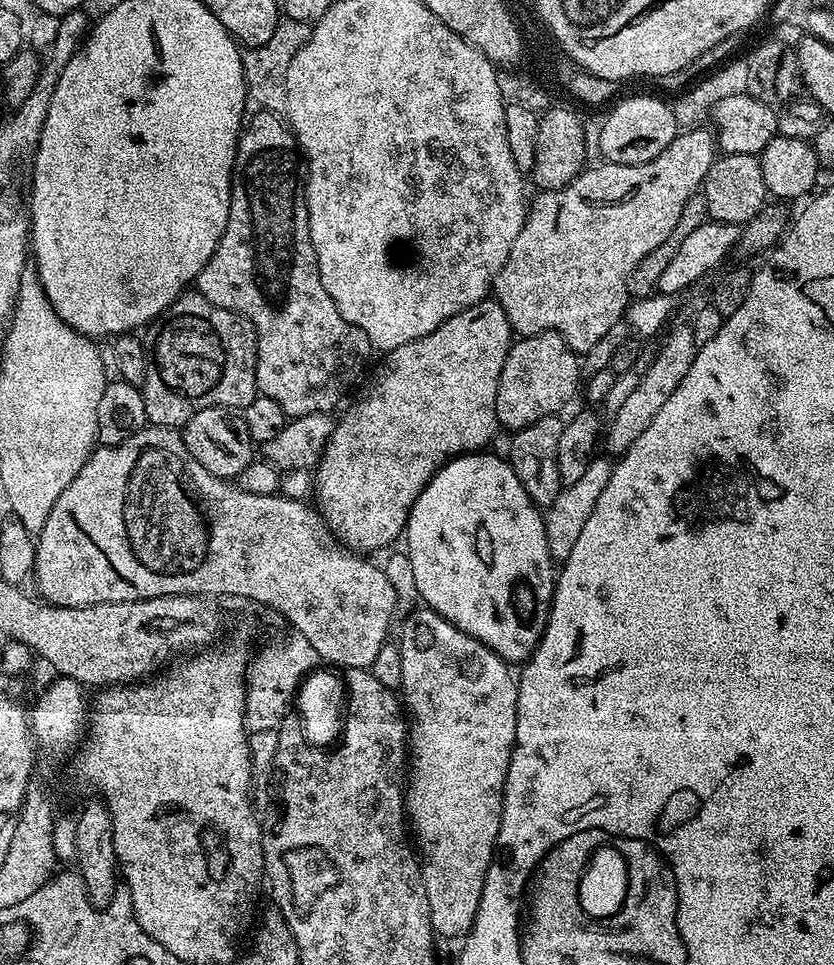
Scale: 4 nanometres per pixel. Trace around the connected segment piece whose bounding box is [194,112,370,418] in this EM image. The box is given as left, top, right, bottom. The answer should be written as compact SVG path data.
M255 113L243 125L240 138L236 142L236 165L232 168L232 197L230 198L230 214L226 222L226 230L218 242L210 262L206 262L206 266L196 275L194 281L195 291L199 292L201 296L205 296L214 306L236 312L250 321L252 328L256 331L256 387L259 395L274 398L274 402L278 402L278 406L282 406L282 410L289 418L309 416L319 412L331 413L333 411L331 408L347 394L348 387L355 382L356 375L363 370L364 363L368 360L368 352L370 353L366 334L362 334L362 330L358 330L358 326L346 322L346 318L342 318L342 314L338 314L338 306L334 306L334 298L330 298L330 294L326 294L326 286L322 286L314 246L310 242L308 211L304 201L305 179L306 164L302 159L302 153L295 136L292 135L291 128L277 113Z

